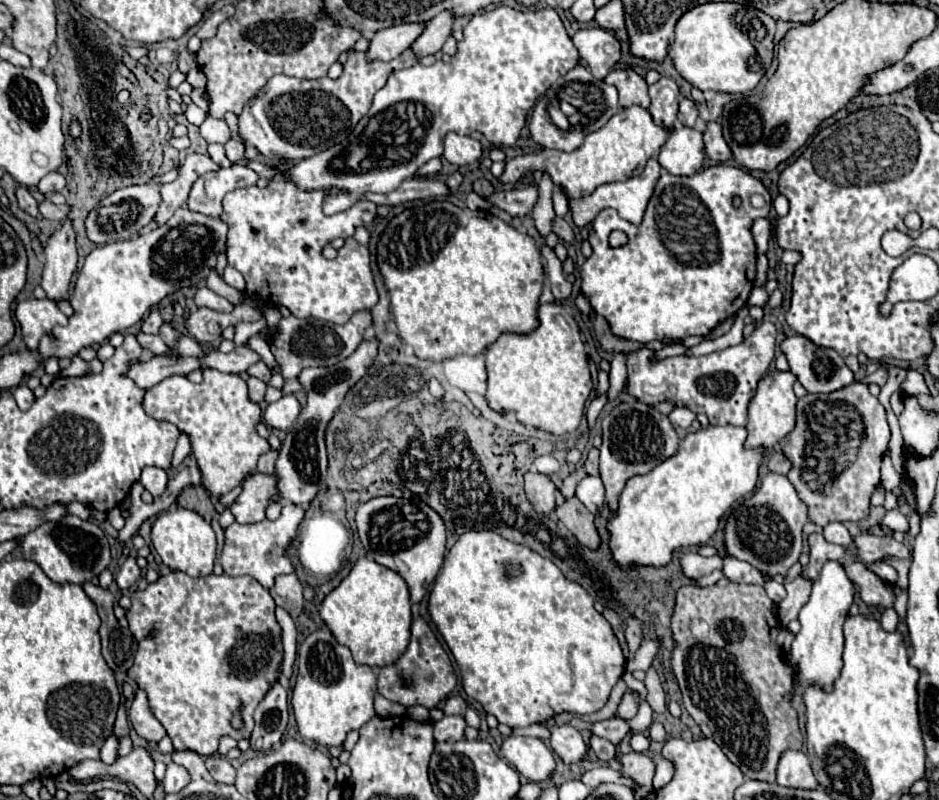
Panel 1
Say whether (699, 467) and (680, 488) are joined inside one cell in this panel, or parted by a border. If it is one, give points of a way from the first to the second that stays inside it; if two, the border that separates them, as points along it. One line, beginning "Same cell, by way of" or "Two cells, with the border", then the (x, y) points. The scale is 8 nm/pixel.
Same cell, by way of (684, 471)

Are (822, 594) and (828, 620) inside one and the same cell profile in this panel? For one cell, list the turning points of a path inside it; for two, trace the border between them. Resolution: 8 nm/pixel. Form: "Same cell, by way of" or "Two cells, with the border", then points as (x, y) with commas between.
Same cell, by way of (818, 606)

